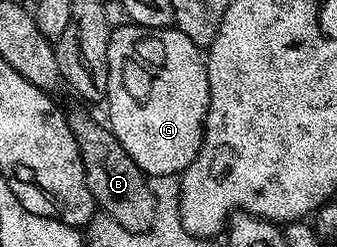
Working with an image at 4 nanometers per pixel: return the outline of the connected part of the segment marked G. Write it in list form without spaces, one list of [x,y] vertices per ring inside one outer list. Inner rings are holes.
[[[129,22],[111,29],[108,38],[108,117],[106,123],[114,138],[130,154],[145,176],[179,177],[194,162],[204,137],[204,119],[208,113],[208,65],[205,53],[174,26],[153,30]]]

